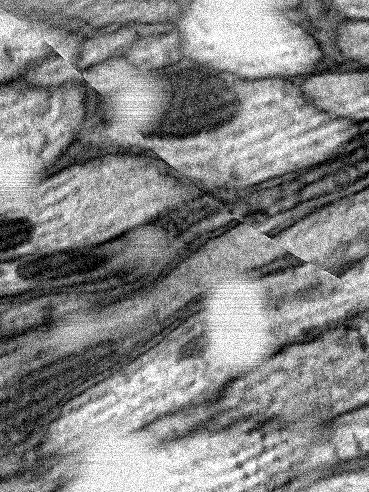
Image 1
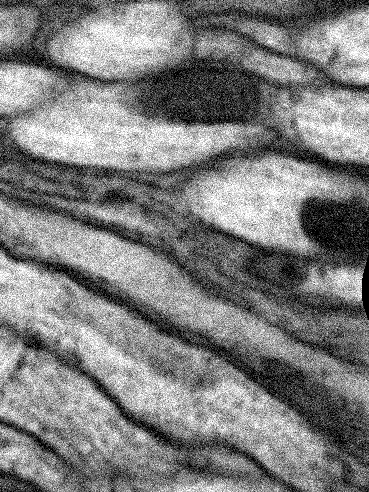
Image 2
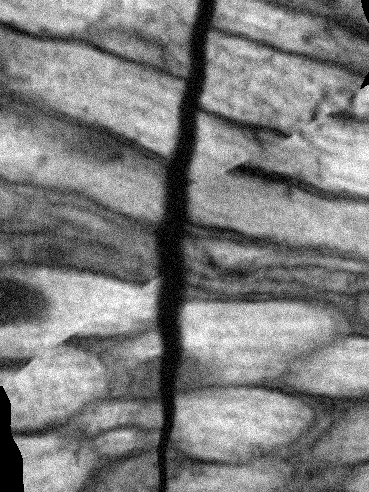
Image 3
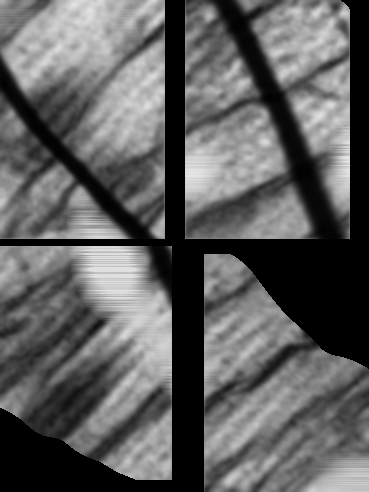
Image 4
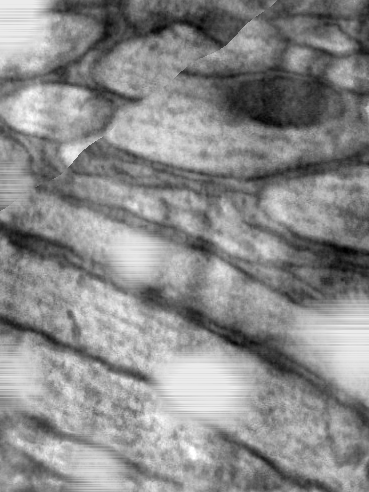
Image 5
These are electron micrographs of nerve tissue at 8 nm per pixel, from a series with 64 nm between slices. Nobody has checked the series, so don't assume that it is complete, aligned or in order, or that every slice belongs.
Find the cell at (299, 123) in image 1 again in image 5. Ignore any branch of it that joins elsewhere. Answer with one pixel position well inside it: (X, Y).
(257, 126)

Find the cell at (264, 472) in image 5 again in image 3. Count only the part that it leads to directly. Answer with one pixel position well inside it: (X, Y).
(136, 47)

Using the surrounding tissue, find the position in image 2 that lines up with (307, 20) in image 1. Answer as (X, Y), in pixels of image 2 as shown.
(49, 10)

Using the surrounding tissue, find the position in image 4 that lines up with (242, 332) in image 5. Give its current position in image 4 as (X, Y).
(267, 199)

